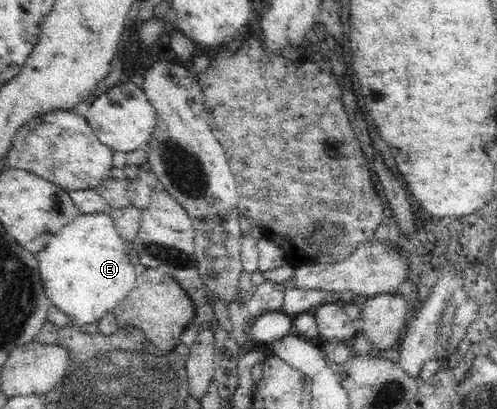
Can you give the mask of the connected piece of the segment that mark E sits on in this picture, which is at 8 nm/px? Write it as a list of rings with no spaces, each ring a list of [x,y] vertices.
[[[104,211],[80,213],[68,225],[52,235],[44,249],[34,254],[38,258],[40,277],[50,302],[68,315],[70,324],[80,327],[87,323],[97,323],[107,311],[113,310],[118,302],[134,289],[136,272],[126,254],[127,248],[127,242],[116,232],[112,216]]]

